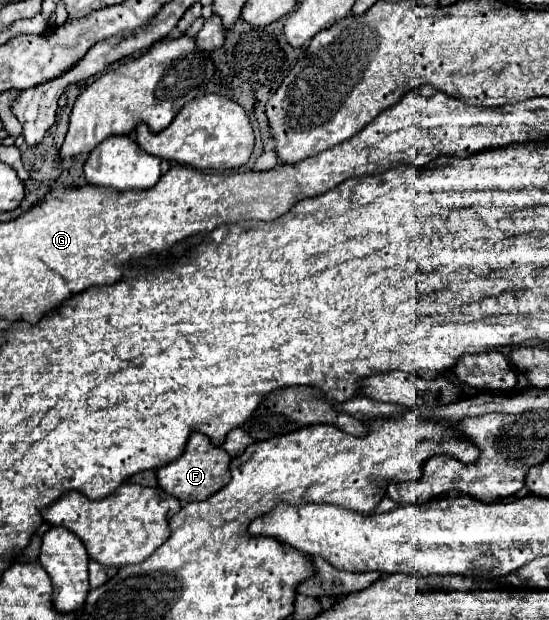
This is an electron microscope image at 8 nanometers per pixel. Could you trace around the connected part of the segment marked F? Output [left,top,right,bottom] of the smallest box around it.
[156,433,230,503]

